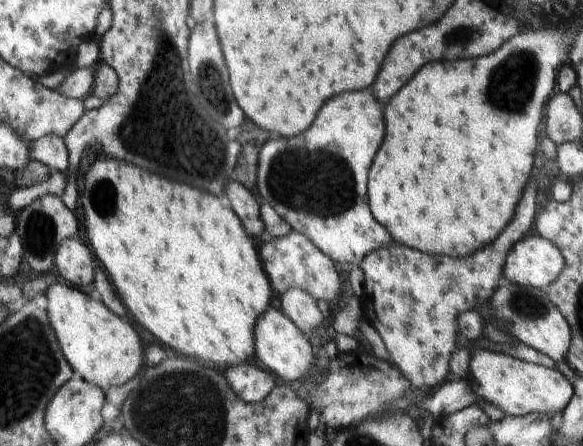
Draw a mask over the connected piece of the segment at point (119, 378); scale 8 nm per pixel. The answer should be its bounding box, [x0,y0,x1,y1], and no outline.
[41,283,143,392]

